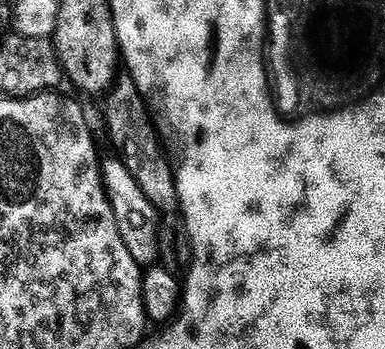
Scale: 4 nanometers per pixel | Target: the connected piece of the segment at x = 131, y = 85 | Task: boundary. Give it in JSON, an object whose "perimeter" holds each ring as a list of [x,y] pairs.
{"perimeter":[[[128,75],[118,76],[112,82],[107,96],[103,101],[108,140],[117,148],[116,152],[132,179],[142,189],[143,195],[157,211],[163,209],[178,208],[177,203],[177,179],[174,166],[169,165],[165,153],[161,150],[162,138],[151,120],[149,106],[145,97],[139,91],[139,87]]]}

